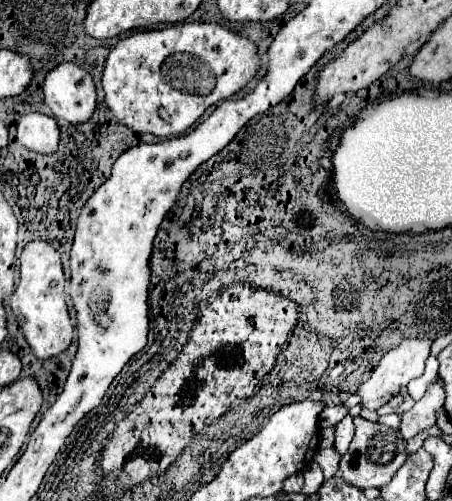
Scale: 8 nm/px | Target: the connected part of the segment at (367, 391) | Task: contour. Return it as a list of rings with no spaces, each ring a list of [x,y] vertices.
[[[404,339],[400,345],[396,345],[394,349],[390,349],[390,351],[382,357],[380,365],[374,369],[372,377],[370,377],[366,383],[360,385],[358,395],[362,397],[362,405],[364,405],[366,409],[376,411],[376,409],[382,407],[392,395],[400,393],[402,387],[404,387],[410,379],[420,377],[420,375],[424,373],[424,361],[426,361],[426,357],[430,355],[430,347],[432,347],[432,339]]]

